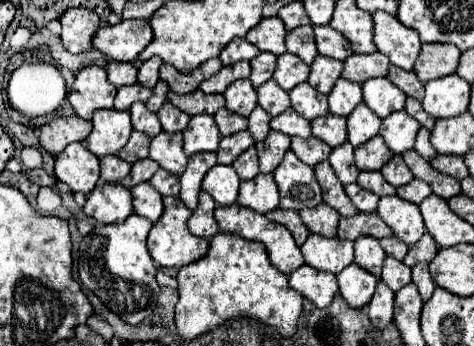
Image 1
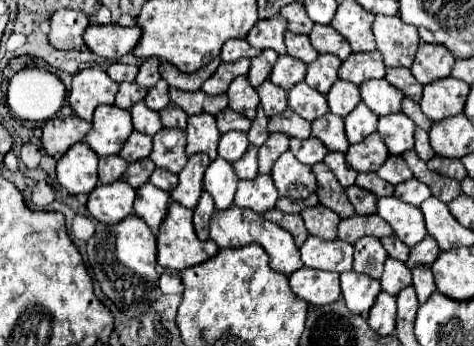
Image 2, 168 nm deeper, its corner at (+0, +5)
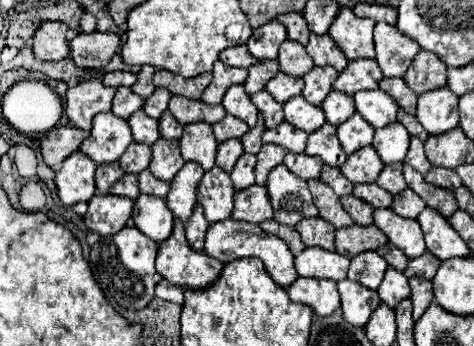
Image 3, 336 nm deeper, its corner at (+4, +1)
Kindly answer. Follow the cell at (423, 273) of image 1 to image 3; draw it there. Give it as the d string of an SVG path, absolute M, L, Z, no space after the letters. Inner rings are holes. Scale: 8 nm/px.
M414 277L410 279L410 289L412 289L412 303L414 303L414 319L418 321L424 311L430 307L434 295L432 295L432 283L428 279L420 279L420 277Z

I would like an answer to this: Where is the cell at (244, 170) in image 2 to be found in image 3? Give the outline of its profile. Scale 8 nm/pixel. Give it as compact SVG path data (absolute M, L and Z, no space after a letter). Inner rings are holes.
M244 153L244 155L236 161L234 171L230 173L236 191L254 185L254 165L256 165L256 155L250 155L250 153Z

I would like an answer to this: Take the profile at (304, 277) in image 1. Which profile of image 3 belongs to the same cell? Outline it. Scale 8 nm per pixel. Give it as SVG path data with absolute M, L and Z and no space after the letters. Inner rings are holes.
M296 279L288 287L288 295L294 303L302 303L314 309L316 315L326 317L340 309L340 295L336 283L328 279Z

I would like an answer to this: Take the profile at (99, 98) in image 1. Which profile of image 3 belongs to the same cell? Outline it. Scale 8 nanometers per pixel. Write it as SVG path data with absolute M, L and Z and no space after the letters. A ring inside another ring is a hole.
M98 79L80 81L76 87L68 89L64 111L76 127L90 131L94 115L110 111L114 93L116 93L114 87L104 87L102 81Z

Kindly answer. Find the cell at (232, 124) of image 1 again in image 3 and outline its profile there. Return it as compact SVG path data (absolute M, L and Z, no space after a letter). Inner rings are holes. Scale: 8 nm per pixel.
M226 115L222 121L218 121L212 127L214 127L214 135L216 135L218 143L222 143L226 139L232 139L232 137L240 139L248 131L248 127L240 119L236 119L234 115Z

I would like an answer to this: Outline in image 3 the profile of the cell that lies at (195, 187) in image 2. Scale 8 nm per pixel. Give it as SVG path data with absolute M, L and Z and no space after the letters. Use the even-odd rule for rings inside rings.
M190 161L170 181L166 205L174 213L176 219L186 221L192 215L192 209L196 205L196 187L198 187L202 175L204 175L204 169L198 163Z

